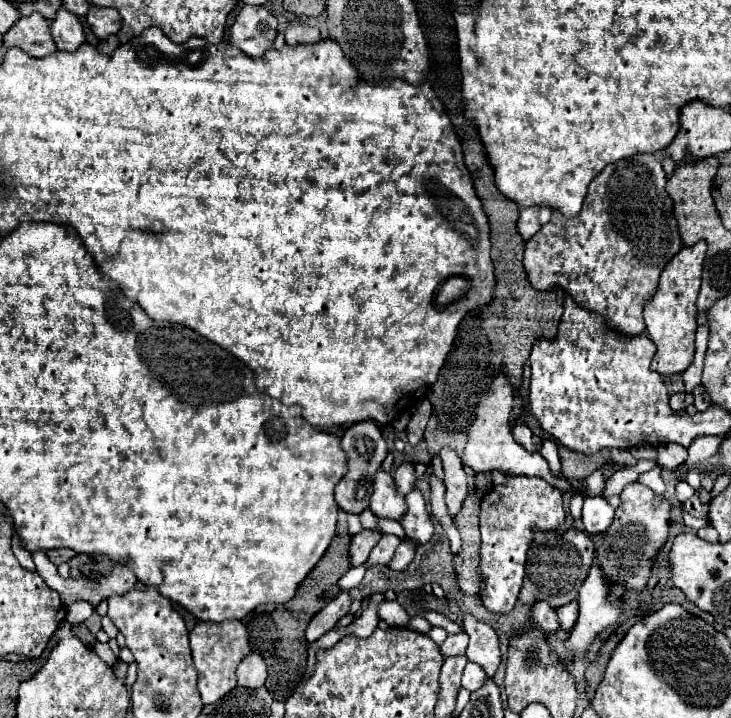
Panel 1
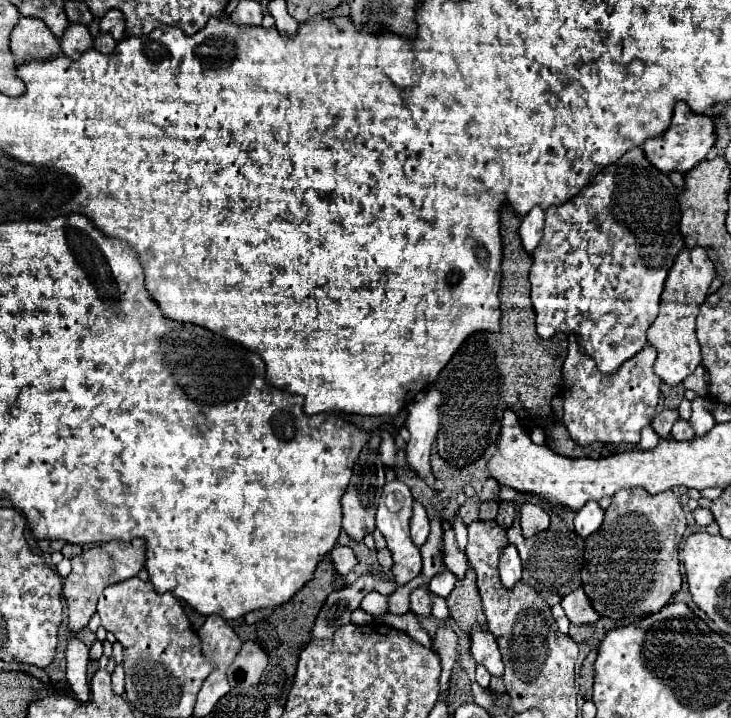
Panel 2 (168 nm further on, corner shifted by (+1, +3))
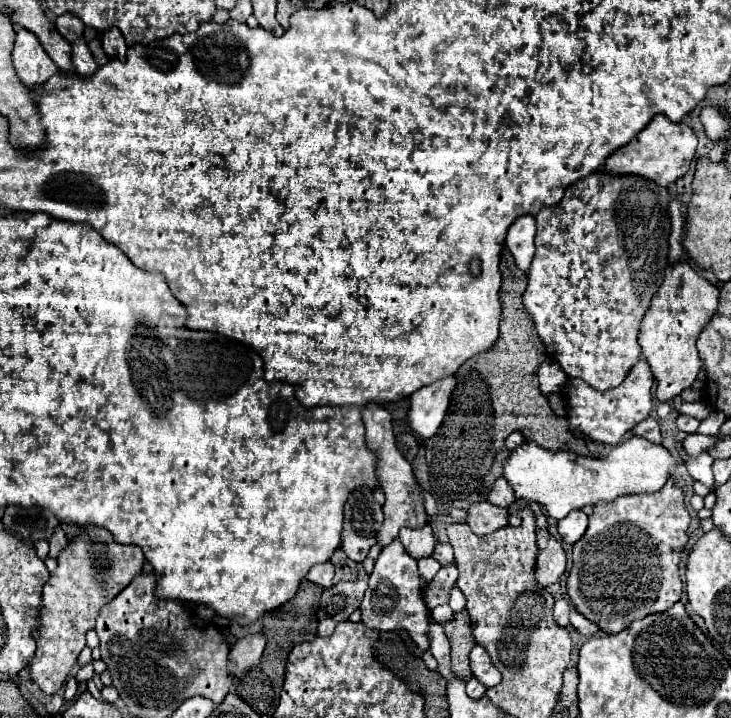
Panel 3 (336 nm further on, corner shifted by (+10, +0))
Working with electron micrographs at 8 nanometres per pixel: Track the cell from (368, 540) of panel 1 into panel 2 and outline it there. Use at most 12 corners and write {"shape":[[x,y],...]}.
{"shape":[[337,545],[331,551],[337,573],[343,577],[357,565],[351,547]]}

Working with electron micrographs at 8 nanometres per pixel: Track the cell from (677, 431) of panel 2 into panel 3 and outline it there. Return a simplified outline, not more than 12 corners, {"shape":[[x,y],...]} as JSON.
{"shape":[[680,414],[676,424],[682,432],[694,434],[698,420]]}

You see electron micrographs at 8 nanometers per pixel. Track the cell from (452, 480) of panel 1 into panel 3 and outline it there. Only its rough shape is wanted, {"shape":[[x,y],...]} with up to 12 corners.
{"shape":[[454,564],[442,566],[426,590],[432,608],[448,604],[458,580]]}

